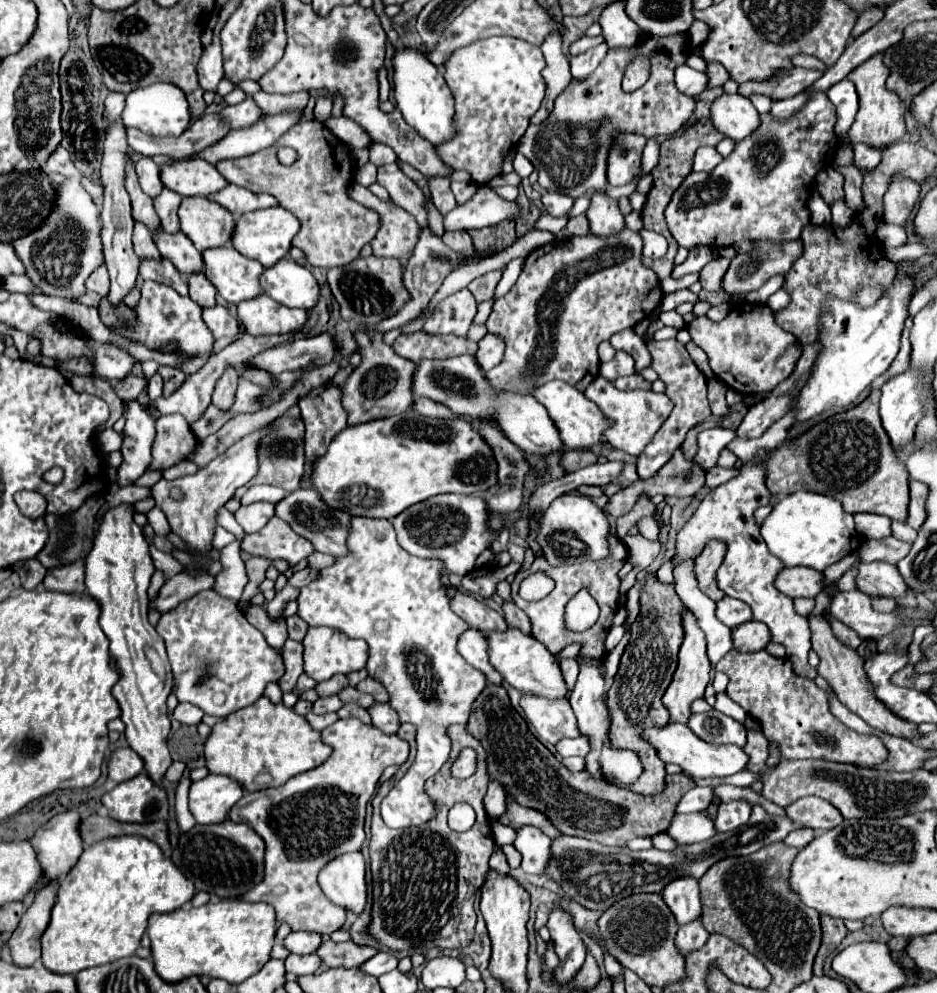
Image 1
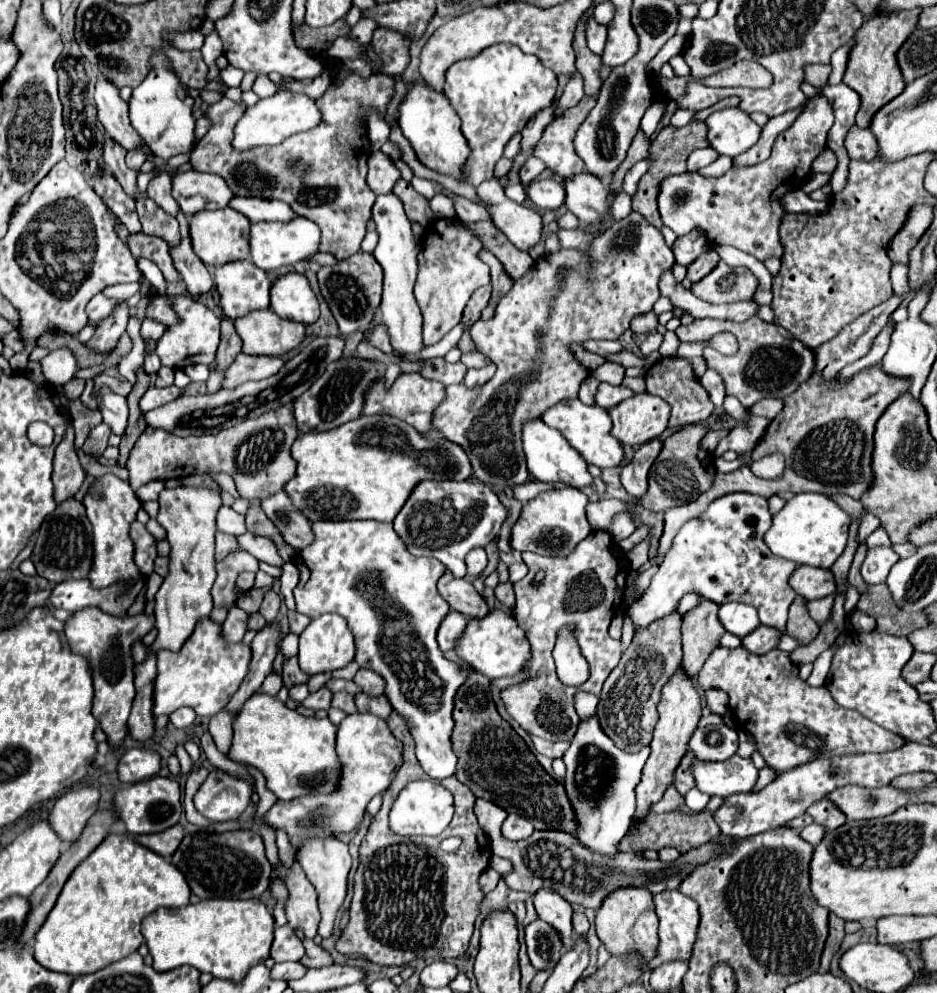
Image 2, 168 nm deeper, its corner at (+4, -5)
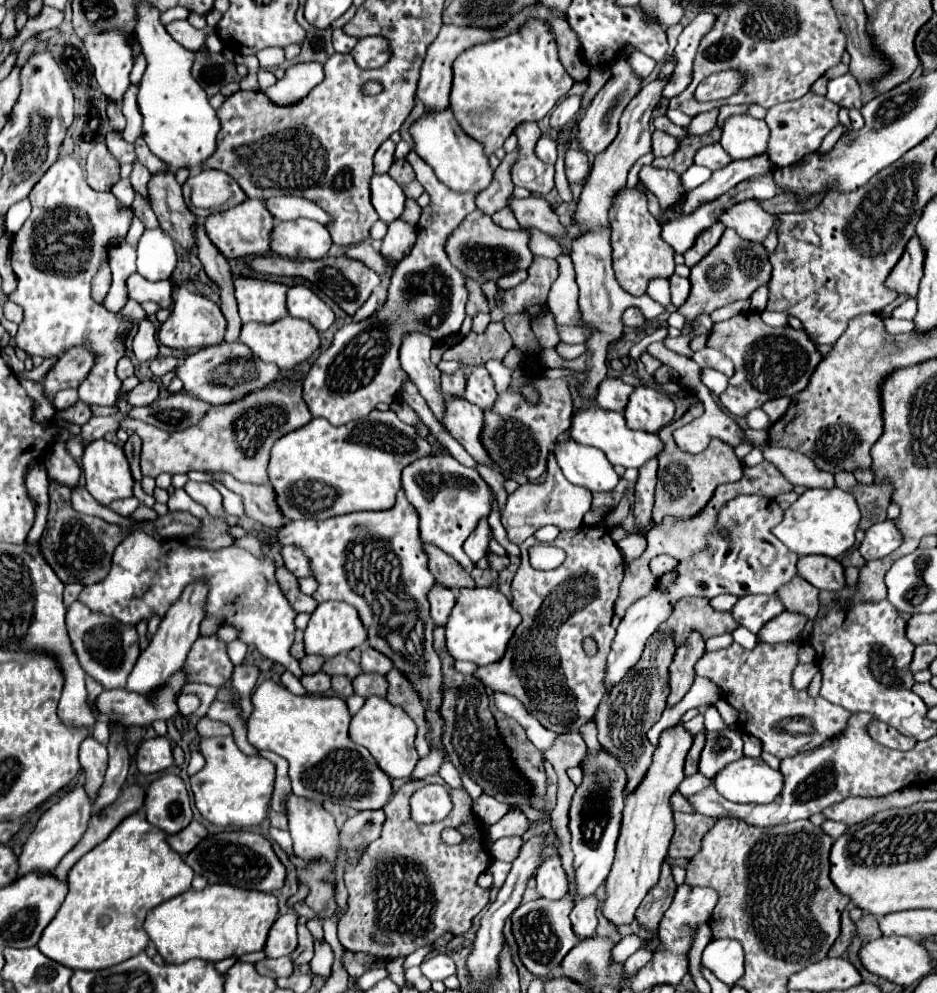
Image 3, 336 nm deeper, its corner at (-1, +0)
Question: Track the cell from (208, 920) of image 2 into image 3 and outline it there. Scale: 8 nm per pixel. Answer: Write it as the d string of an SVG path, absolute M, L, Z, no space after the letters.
M208 884L200 892L188 890L150 910L144 930L166 964L180 964L190 958L220 962L230 956L240 958L244 954L262 952L276 918L278 904L274 894Z

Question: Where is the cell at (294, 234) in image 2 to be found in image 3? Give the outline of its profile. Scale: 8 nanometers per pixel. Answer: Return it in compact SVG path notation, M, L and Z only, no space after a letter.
M308 218L278 222L270 238L270 252L286 258L318 260L324 258L332 246L326 226Z

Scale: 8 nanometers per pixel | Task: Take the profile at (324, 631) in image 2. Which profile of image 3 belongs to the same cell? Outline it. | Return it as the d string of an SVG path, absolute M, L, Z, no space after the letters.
M328 600L318 604L318 608L312 612L308 628L304 630L304 650L306 654L316 654L322 658L334 658L338 654L346 654L352 648L358 648L366 642L366 630L358 618L356 608L352 608L346 602Z

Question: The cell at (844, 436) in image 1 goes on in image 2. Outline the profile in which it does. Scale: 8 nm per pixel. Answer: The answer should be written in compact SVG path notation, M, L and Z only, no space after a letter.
M873 365L869 369L859 371L845 383L839 383L833 387L835 381L837 377L827 379L827 383L819 383L819 379L805 381L793 395L783 399L785 403L783 411L775 417L775 421L769 423L765 435L755 445L753 457L763 457L771 453L783 453L787 457L785 475L781 479L767 480L755 477L749 467L741 467L733 473L717 473L713 487L707 493L699 495L697 501L665 511L665 527L659 537L657 557L649 559L639 569L629 573L625 599L635 595L637 577L645 569L661 563L661 559L671 547L673 537L683 527L683 523L687 523L687 519L693 519L695 515L701 515L707 503L711 503L711 499L717 499L719 495L729 495L731 491L755 493L767 499L783 491L793 491L793 493L811 491L811 493L823 493L823 495L845 493L853 499L859 499L859 495L863 495L863 491L873 481L871 453L873 453L875 423L879 415L883 415L887 405L891 405L899 395L907 391L907 379L891 379L891 375L887 375L881 365Z

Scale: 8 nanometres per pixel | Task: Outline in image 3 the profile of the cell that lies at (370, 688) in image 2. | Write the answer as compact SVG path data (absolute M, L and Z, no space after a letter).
M364 646L362 648L362 662L360 662L364 672L376 672L386 676L392 670L392 662L388 662L388 658L384 658L380 652Z

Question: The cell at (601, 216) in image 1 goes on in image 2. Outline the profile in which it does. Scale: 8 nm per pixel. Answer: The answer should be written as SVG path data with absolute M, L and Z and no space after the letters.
M583 171L583 175L565 179L565 193L565 205L577 215L579 223L599 223L609 209L605 181L587 171Z

